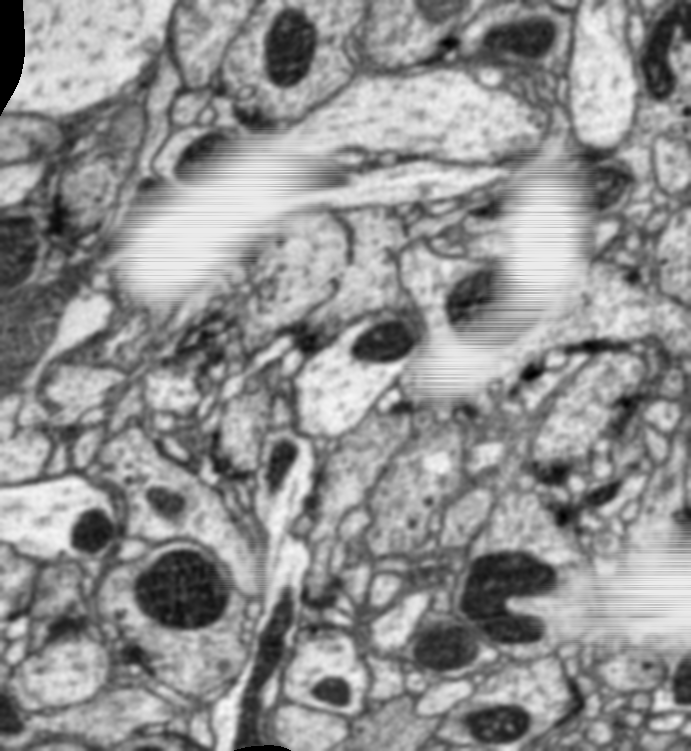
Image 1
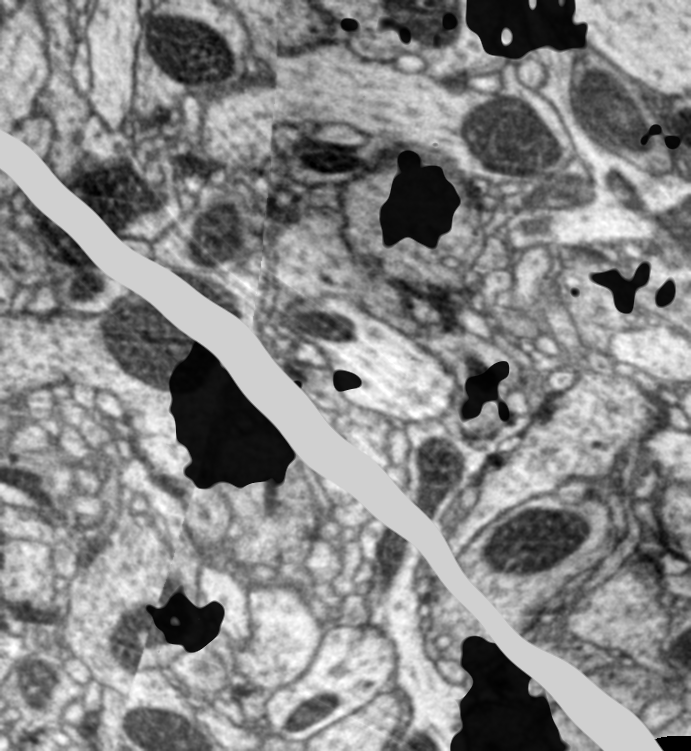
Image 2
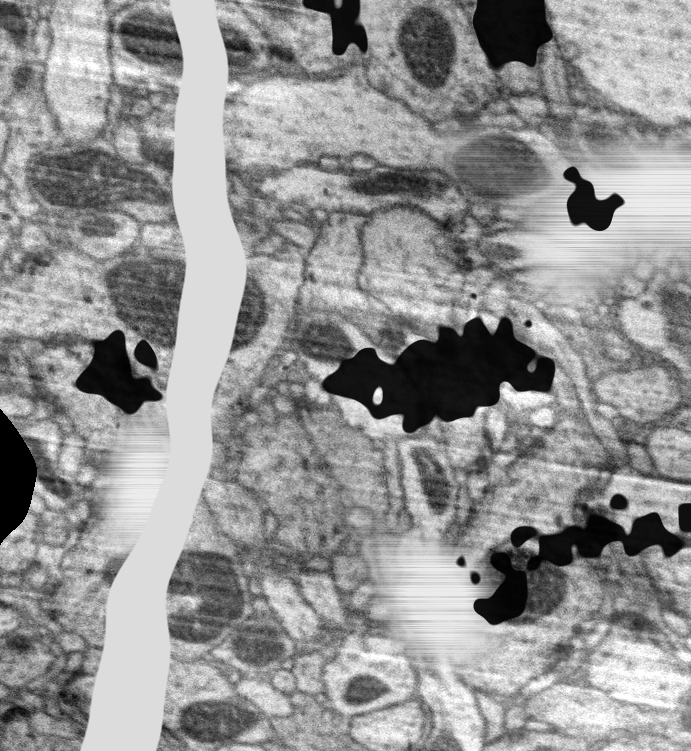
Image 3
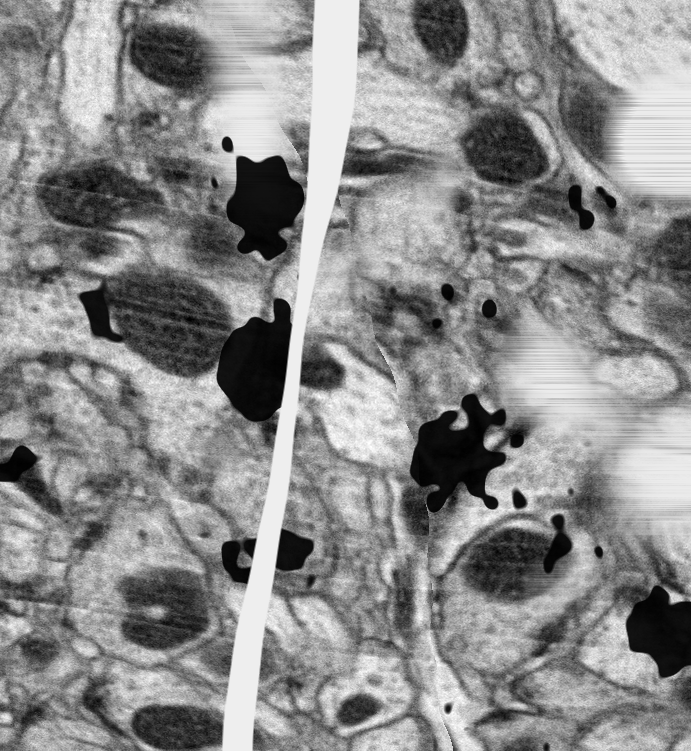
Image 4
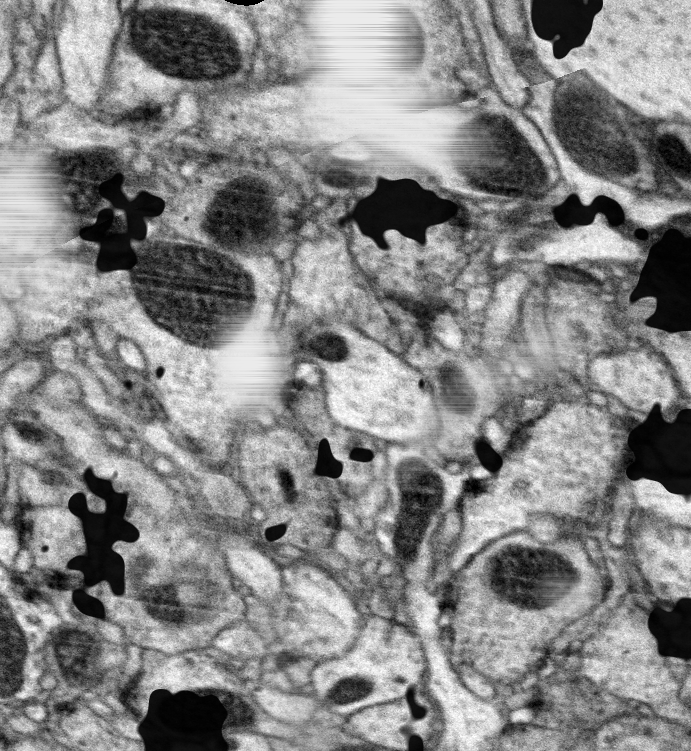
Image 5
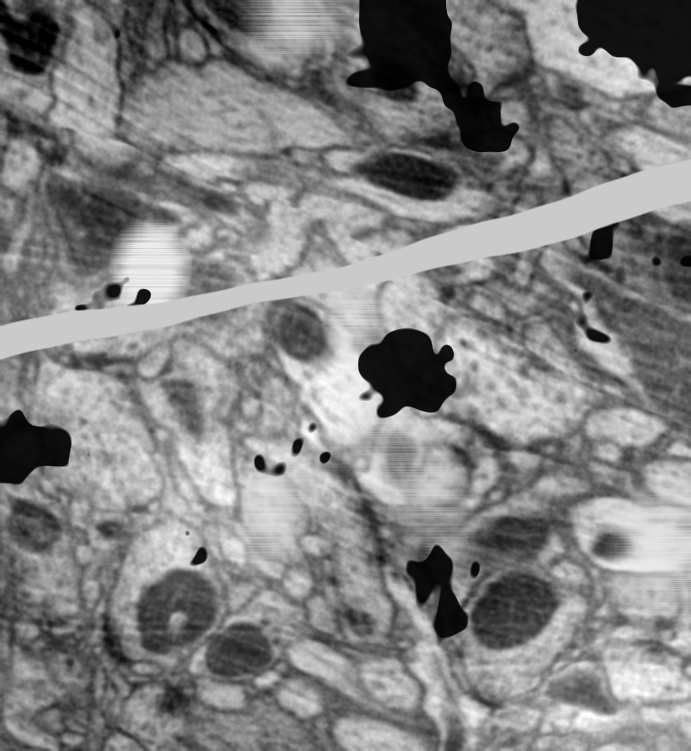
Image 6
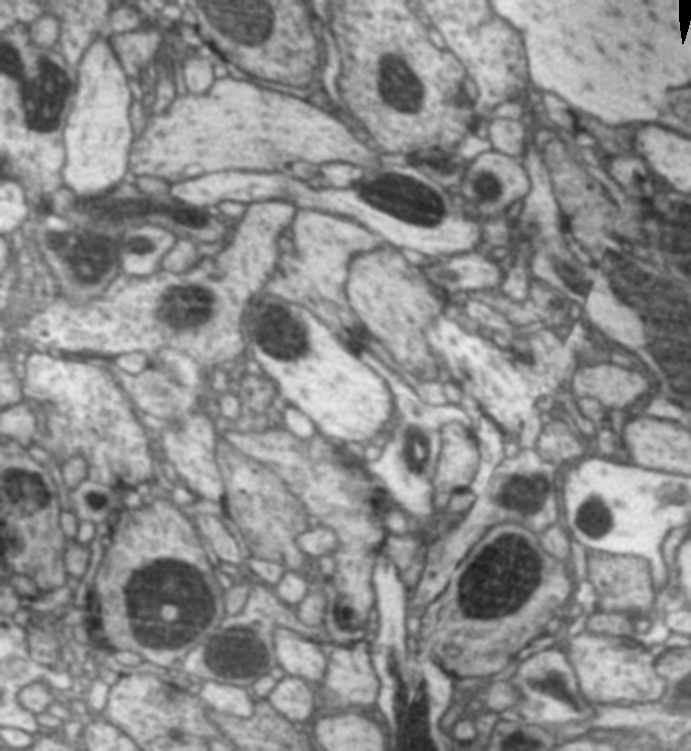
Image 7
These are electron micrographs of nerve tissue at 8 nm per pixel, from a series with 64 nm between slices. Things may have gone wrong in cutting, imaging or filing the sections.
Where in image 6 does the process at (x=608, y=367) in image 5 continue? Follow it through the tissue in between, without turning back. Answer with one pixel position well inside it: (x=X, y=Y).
(x=630, y=428)

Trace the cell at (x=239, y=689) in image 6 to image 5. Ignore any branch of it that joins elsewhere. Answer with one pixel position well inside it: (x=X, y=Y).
(x=296, y=708)

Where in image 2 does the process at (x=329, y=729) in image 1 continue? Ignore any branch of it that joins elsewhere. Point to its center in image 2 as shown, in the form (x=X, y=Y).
(x=366, y=731)

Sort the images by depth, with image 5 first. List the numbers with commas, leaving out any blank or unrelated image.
5, 2, 4, 3, 1, 7, 6

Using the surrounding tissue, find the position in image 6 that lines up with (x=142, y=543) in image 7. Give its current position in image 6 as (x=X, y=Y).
(x=152, y=559)

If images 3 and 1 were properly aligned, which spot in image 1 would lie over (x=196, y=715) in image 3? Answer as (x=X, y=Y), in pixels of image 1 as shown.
(x=512, y=717)

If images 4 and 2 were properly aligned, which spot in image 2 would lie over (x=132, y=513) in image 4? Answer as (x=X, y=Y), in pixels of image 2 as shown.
(x=132, y=527)

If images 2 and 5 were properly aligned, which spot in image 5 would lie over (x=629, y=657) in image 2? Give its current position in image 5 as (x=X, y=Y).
(x=649, y=708)

